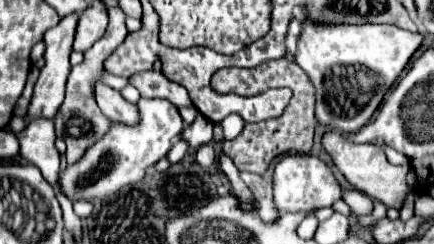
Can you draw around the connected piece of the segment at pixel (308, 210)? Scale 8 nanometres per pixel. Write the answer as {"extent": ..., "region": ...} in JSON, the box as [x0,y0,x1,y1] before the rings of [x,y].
{"extent":[273,154,343,214],"region":[[[289,154],[281,158],[275,164],[273,170],[273,202],[279,214],[287,212],[305,212],[305,214],[315,214],[319,208],[333,206],[337,200],[341,200],[343,190],[333,176],[331,168],[317,156],[311,154]]]}

